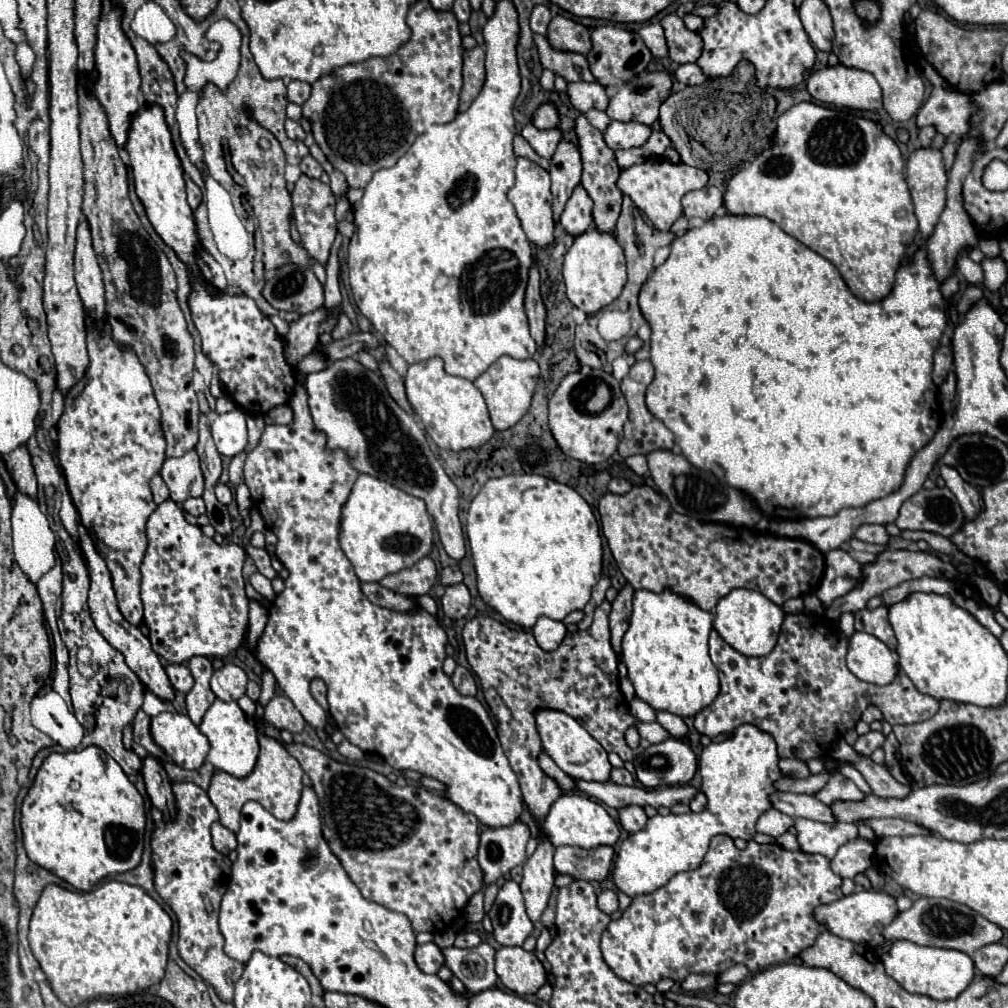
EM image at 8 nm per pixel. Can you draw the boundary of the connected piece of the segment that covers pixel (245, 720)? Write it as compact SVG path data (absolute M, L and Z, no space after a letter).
M215 700L209 710L205 712L199 730L207 736L211 750L207 754L207 762L211 762L217 770L229 772L231 776L237 778L245 778L255 762L257 762L257 754L259 754L259 742L257 742L257 728L253 718L249 718L237 702L223 702L223 700Z

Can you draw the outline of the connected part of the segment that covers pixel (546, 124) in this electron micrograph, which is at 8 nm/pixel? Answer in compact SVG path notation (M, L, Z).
M543 104L543 106L535 112L535 118L533 118L533 126L537 126L537 128L555 128L557 122L559 122L557 110L555 110L555 106L551 106L551 104Z

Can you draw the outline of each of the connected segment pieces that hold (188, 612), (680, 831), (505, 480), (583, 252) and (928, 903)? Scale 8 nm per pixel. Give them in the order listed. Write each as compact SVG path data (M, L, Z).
M165 500L151 514L151 518L147 522L147 538L149 538L149 548L147 548L147 554L145 554L143 564L141 564L141 576L143 576L141 578L141 600L143 600L143 606L145 606L143 620L149 628L149 640L151 640L153 650L171 664L183 664L183 662L191 660L193 656L227 656L229 652L239 648L243 644L247 628L249 628L249 618L247 618L249 616L249 598L245 594L245 580L243 580L243 574L241 574L241 568L245 564L245 558L247 558L245 548L239 546L239 544L233 544L233 542L231 544L215 544L211 538L207 538L201 532L199 526L193 526L193 524L185 522L181 508L173 500Z
M751 724L739 726L733 732L733 738L725 742L711 742L703 748L699 774L703 778L701 790L709 800L707 808L699 814L657 814L647 820L643 830L629 834L623 840L613 864L613 884L617 890L631 898L651 894L665 886L675 874L695 870L707 854L711 838L717 834L727 834L735 840L753 840L757 818L771 808L769 794L775 792L773 782L783 776L777 762L779 756L773 736Z
M511 474L489 480L469 506L467 538L481 598L505 620L521 628L531 628L541 616L563 620L569 612L583 610L591 598L593 586L601 578L603 542L595 514L571 486L553 478Z
M589 228L587 232L579 234L565 254L563 278L569 300L585 314L595 314L603 306L611 304L621 294L627 282L625 256L615 236L611 232L599 232L597 228Z
M919 898L915 904L901 912L885 930L883 930L885 940L909 940L913 944L921 946L937 946L937 948L953 948L961 950L965 954L973 954L977 948L999 942L1003 938L1003 930L971 910L965 904L953 902L953 900L943 900L943 898Z

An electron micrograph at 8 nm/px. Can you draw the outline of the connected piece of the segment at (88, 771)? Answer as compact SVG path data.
M87 746L81 752L55 752L47 756L21 806L21 830L27 856L75 886L76 890L91 890L111 874L137 868L143 854L145 822L143 796L129 782L123 768L97 746Z

